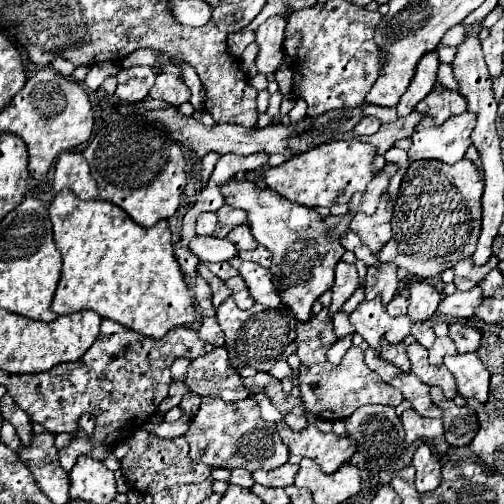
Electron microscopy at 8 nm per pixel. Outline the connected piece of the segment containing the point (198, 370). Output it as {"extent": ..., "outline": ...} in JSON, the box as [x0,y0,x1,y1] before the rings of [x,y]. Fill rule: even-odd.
{"extent":[185,348,249,402],"outline":[[[213,348],[209,354],[195,358],[187,370],[185,384],[199,396],[221,398],[225,402],[237,402],[249,394],[237,370],[229,364],[225,348]]]}

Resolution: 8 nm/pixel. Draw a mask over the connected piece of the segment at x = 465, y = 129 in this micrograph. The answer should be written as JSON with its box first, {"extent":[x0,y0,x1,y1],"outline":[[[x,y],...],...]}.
{"extent":[409,110,477,164],"outline":[[[469,110],[447,118],[441,126],[435,126],[435,122],[429,116],[423,116],[411,136],[413,146],[409,150],[409,158],[411,160],[441,160],[447,164],[459,162],[465,156],[465,150],[471,146],[471,130],[475,128],[475,120],[477,116]]]}

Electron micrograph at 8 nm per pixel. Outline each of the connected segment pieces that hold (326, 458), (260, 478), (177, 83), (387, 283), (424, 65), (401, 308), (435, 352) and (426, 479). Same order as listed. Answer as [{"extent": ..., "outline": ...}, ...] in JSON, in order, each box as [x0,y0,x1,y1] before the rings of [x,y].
[{"extent":[277,422,355,474],"outline":[[[279,422],[277,432],[291,454],[311,458],[325,474],[333,474],[341,464],[349,462],[355,452],[355,444],[347,436],[335,436],[333,432],[321,434],[317,426],[291,430],[285,422]]]},{"extent":[253,464,297,486],"outline":[[[283,464],[283,466],[279,466],[279,468],[275,468],[275,470],[269,470],[269,472],[265,472],[265,470],[257,470],[257,472],[253,472],[253,478],[255,478],[255,482],[257,484],[263,484],[263,486],[289,486],[289,484],[293,484],[293,480],[295,480],[295,476],[297,476],[297,466],[295,464]]]},{"extent":[149,76,191,106],"outline":[[[157,76],[149,96],[179,106],[191,98],[191,90],[177,76]]]},{"extent":[365,262,399,304],"outline":[[[393,262],[367,268],[367,286],[365,286],[367,300],[381,296],[381,300],[387,304],[397,294],[397,290],[399,290],[397,266]]]},{"extent":[397,52,439,116],"outline":[[[427,52],[421,56],[421,60],[415,66],[415,74],[405,90],[405,94],[401,96],[401,102],[397,104],[397,114],[399,116],[407,116],[415,110],[417,102],[421,102],[431,88],[437,82],[437,66],[439,66],[439,58],[437,52]]]},{"extent":[387,294,407,316],"outline":[[[397,294],[389,304],[387,304],[387,312],[391,316],[401,316],[407,312],[407,298],[403,294]]]},{"extent":[429,336,457,364],"outline":[[[449,336],[445,338],[435,338],[433,346],[429,348],[429,362],[431,364],[441,364],[445,354],[457,354],[457,348]]]},{"extent":[413,444,441,492],"outline":[[[421,444],[415,450],[413,466],[417,468],[415,486],[419,492],[431,492],[441,484],[441,462],[427,444]]]}]

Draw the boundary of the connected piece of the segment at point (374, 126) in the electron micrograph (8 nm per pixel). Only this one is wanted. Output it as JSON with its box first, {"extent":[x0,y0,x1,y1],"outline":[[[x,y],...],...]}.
{"extent":[353,118,381,136],"outline":[[[363,118],[355,128],[353,128],[353,132],[357,134],[357,136],[369,136],[369,134],[375,134],[377,130],[379,130],[379,126],[381,126],[381,120],[379,118]]]}

